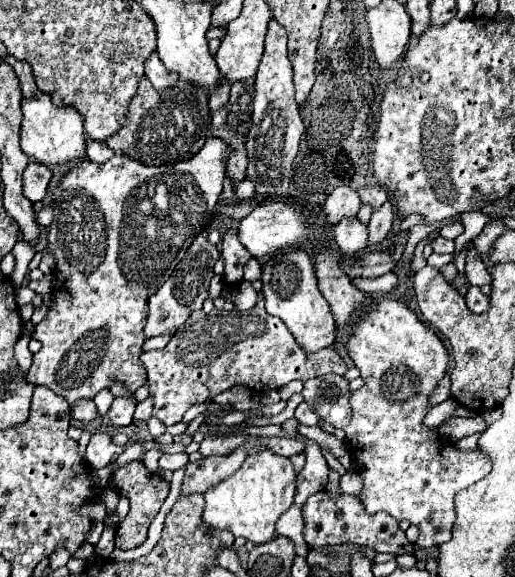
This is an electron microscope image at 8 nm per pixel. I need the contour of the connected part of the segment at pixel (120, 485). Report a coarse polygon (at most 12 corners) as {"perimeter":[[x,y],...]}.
{"perimeter":[[142,461],[110,481],[130,501],[116,529],[118,549],[138,547],[170,485]]}

